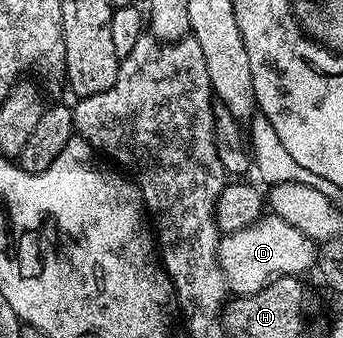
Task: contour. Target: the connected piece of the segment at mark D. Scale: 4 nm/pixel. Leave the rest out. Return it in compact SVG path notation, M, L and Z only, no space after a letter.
M267 212L259 221L219 240L219 267L225 276L230 293L235 296L252 294L270 286L276 278L303 276L317 262L317 244L301 228L285 224L281 216Z

